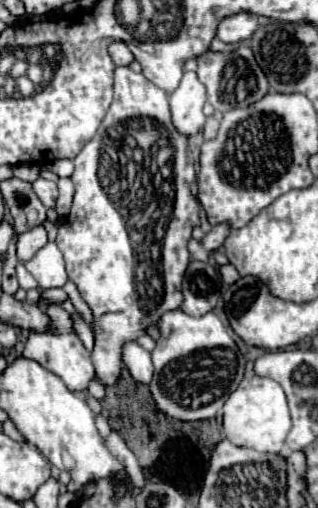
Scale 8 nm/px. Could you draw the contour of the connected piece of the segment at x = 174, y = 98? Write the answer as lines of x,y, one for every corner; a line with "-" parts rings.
184,72
178,88
170,94
170,110
174,126
186,134
194,136
204,126
202,106
206,102
206,88
198,80
196,72

